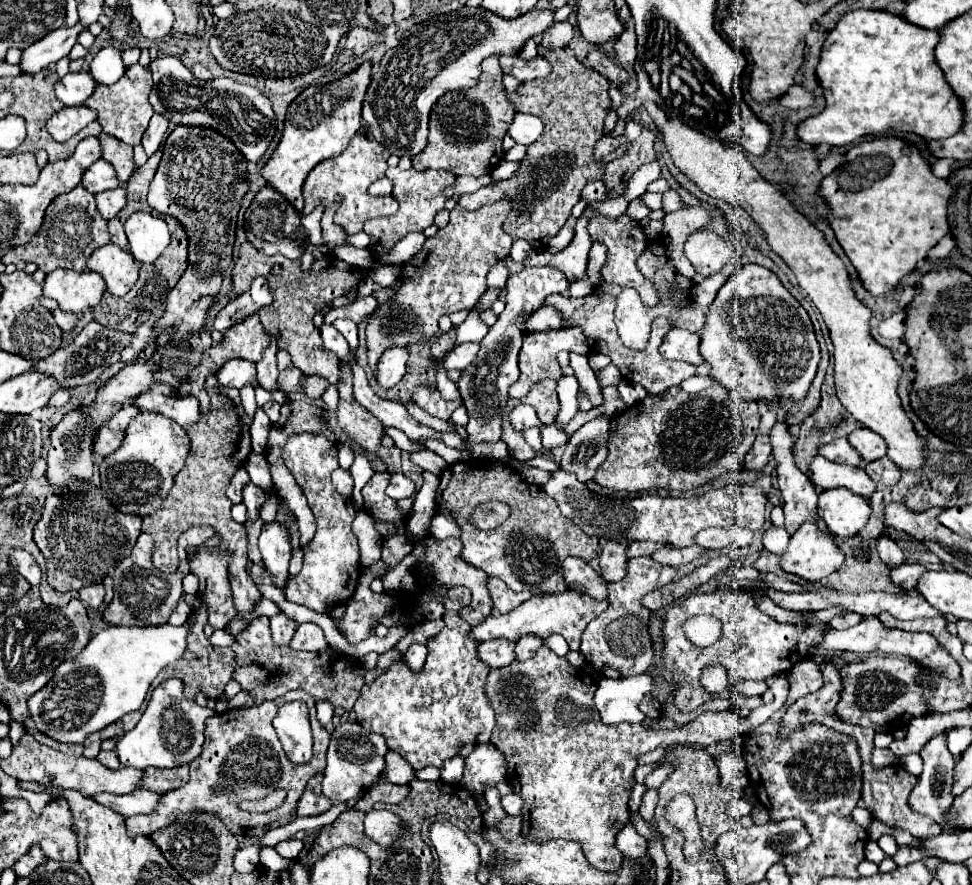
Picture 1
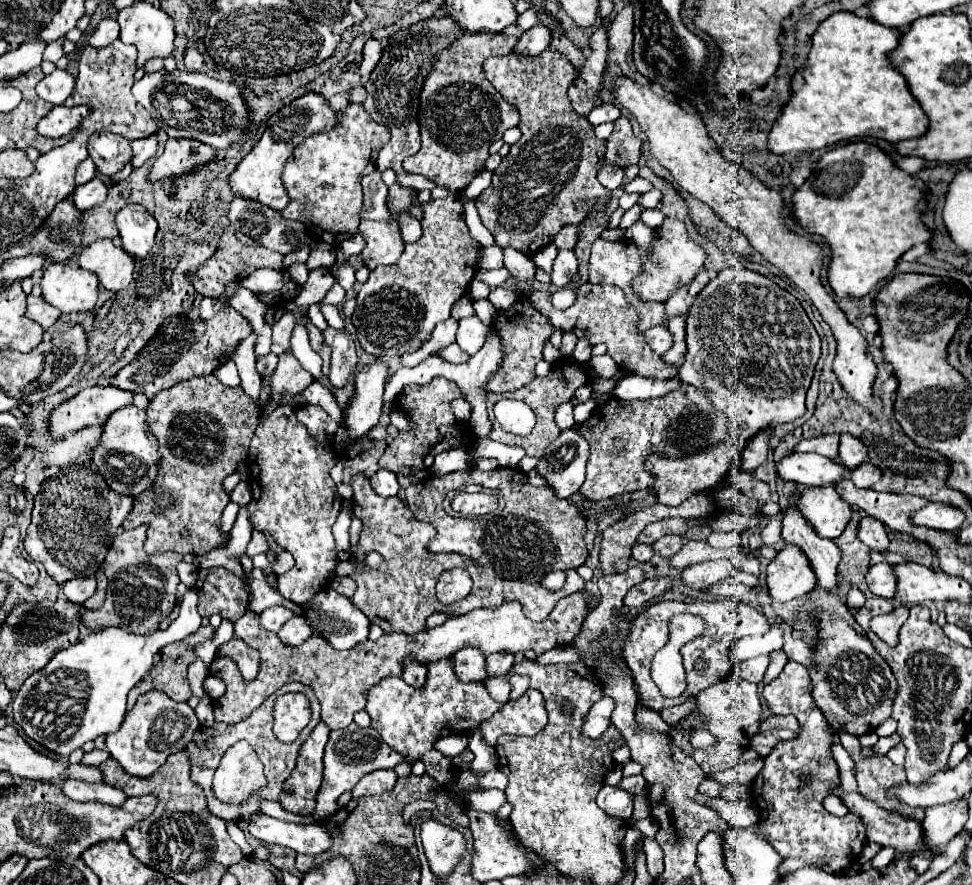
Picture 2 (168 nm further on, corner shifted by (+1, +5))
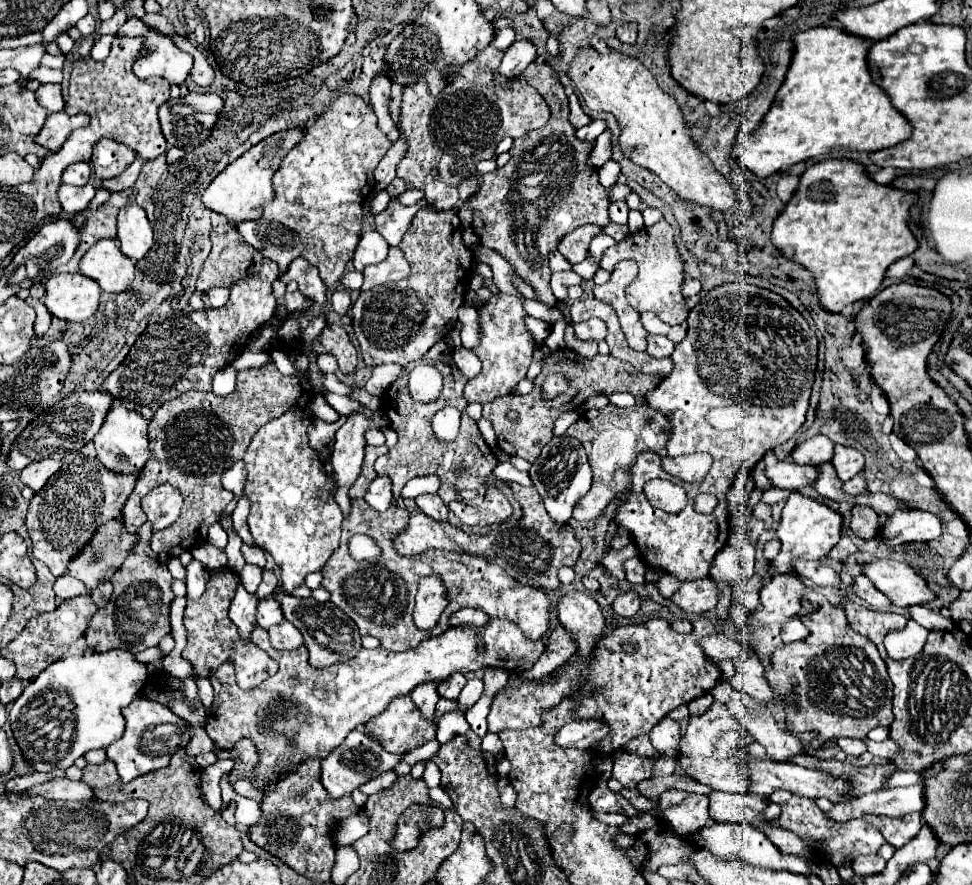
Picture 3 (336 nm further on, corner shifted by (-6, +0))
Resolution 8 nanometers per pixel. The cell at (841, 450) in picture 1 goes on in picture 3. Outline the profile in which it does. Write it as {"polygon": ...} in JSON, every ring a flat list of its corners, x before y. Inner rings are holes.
{"polygon":[[813,436,805,442,801,442,793,452,791,458,797,464,813,464,813,466,821,466,823,462,831,462,831,454,833,454,833,446,835,442,831,442,827,436]]}

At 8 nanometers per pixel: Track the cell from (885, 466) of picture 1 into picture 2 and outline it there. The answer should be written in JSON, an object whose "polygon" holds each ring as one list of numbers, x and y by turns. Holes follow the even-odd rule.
{"polygon":[[862,463,856,471,852,471,852,483,856,487,872,487,876,481,880,481,880,469,870,463]]}

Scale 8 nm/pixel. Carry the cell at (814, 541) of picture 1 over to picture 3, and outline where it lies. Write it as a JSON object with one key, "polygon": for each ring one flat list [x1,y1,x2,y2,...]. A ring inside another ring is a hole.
{"polygon":[[797,572,775,576,769,586,761,588,761,606,763,606,765,614,761,614,761,610,757,610,755,612,757,620,761,624,771,624,771,622,783,624,783,622,791,620,801,610,805,588,807,588,807,584,801,580,801,576]]}

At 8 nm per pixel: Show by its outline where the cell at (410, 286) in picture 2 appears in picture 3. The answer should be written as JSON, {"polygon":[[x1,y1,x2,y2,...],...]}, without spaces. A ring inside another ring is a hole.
{"polygon":[[423,206,409,228,409,232,403,236,403,242,399,248,405,252,409,264,411,264,411,276,401,282,381,284,377,288,367,290,367,294,359,294,357,302,353,304,353,328,355,336,359,340,361,356,367,366,379,366,379,364,409,364,413,360,419,360,427,354,431,346,435,346,447,332,453,330,457,322,457,310,465,304,465,292,469,288,469,278,473,274,473,252,465,246,461,236,461,224,455,210,435,210,433,206]]}

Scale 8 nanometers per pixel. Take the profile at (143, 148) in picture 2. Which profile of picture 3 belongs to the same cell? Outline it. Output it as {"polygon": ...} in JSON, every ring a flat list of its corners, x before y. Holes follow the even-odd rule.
{"polygon":[[135,158,135,162,133,162,121,176,117,176,117,178,113,178,113,180,105,180,105,182,103,182,103,188,113,190,113,192,131,188,131,186,135,184,135,180,137,180,137,176,139,176,143,164,145,164,145,162,143,162,141,158]]}

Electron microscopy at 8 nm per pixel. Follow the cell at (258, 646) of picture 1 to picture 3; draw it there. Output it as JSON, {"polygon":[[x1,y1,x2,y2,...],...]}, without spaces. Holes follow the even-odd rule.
{"polygon":[[489,618,485,626,453,626,439,636,425,638,415,650,407,652,391,652,381,646,375,650,361,648,349,662,337,662,321,670,309,664,305,646,291,652,279,652,269,646,267,630,261,626,255,626,251,640,277,660,279,672,255,690,245,692,237,686,233,668,221,664,209,678,215,688,215,702,205,730,221,748,231,748,241,738,251,738,257,744,259,770,253,786,259,790,267,788,263,778,273,772,293,772,297,762,307,756,325,758,351,730,365,724,371,716,381,714,393,698,409,694,421,682,439,682,453,672,467,674,495,666,523,672,533,668,537,658,545,652,545,640,529,640,515,622,501,618],[481,640,483,652,479,652]]}

